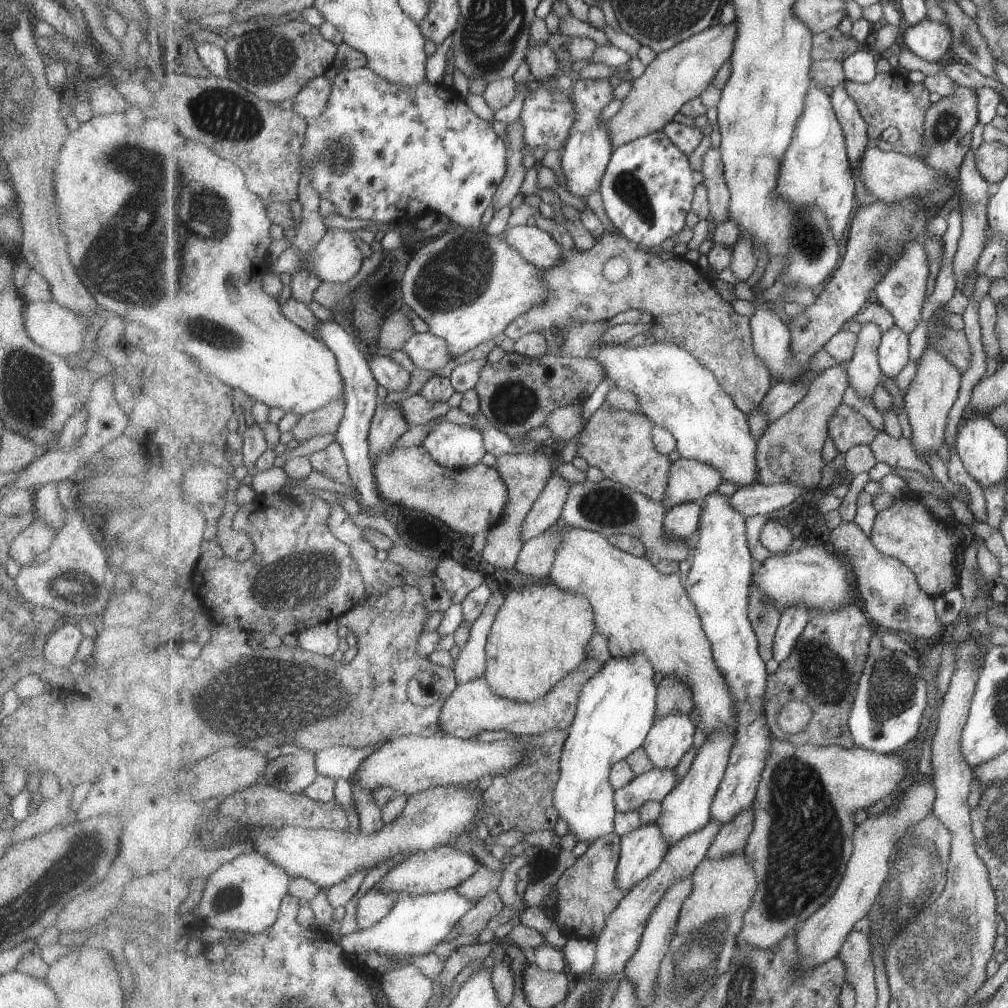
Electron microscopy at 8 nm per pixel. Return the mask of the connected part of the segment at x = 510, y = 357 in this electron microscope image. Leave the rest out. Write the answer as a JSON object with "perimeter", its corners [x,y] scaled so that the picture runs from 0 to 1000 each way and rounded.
{"perimeter":[[[505,349],[493,360],[481,361],[471,387],[476,394],[477,411],[507,436],[517,433],[519,437],[525,427],[540,423],[552,406],[578,402],[601,373],[600,365],[590,355],[546,351],[536,356]]]}

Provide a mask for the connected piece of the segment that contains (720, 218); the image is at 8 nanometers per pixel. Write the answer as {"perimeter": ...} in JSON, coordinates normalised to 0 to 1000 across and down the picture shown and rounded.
{"perimeter":[[[705,147],[698,158],[695,170],[698,173],[697,183],[702,187],[706,214],[704,217],[710,222],[715,222],[725,217],[723,210],[725,191],[718,172],[718,161],[714,148]]]}

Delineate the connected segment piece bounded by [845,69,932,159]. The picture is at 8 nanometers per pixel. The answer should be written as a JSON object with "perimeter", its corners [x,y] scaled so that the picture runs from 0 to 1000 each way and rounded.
{"perimeter":[[[886,68],[880,72],[872,72],[863,82],[849,82],[840,79],[840,91],[848,98],[853,107],[855,116],[863,125],[863,136],[873,138],[876,131],[883,126],[890,126],[892,139],[885,143],[884,150],[899,155],[918,158],[921,154],[921,145],[917,141],[919,128],[919,113],[924,107],[924,90],[917,82],[906,82],[900,76]]]}

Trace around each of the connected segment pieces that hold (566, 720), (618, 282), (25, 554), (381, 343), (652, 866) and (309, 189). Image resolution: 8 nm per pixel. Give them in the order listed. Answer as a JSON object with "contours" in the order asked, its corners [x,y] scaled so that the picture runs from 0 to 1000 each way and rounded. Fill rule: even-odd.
{"contours":[[[[582,652],[572,664],[564,668],[561,673],[558,673],[545,688],[529,696],[515,696],[494,689],[487,683],[481,672],[475,672],[465,677],[457,677],[454,683],[441,693],[438,702],[439,708],[437,711],[438,722],[443,726],[443,729],[449,729],[458,733],[475,733],[474,730],[483,725],[503,725],[513,731],[523,731],[525,729],[539,728],[542,724],[564,723],[573,706],[573,698],[578,682],[591,671],[599,662],[599,659],[593,654]]],[[[612,228],[601,230],[586,248],[576,249],[571,246],[559,246],[559,258],[551,266],[539,267],[539,278],[545,282],[545,294],[535,302],[523,308],[522,312],[511,315],[499,331],[511,340],[517,335],[539,327],[550,327],[557,330],[561,325],[568,325],[582,319],[604,318],[614,311],[624,307],[641,309],[646,312],[648,319],[660,325],[660,335],[656,341],[670,341],[689,352],[713,376],[721,391],[728,395],[729,401],[740,412],[749,409],[755,403],[768,381],[768,373],[761,360],[750,350],[746,330],[746,314],[737,313],[727,306],[725,300],[711,291],[704,283],[704,276],[696,271],[690,261],[672,254],[660,258],[654,252],[640,250],[630,241],[623,238]]],[[[33,509],[33,518],[25,522],[11,538],[9,538],[8,554],[19,563],[29,560],[37,550],[42,550],[53,537],[55,530],[39,512]]],[[[392,310],[378,323],[378,330],[375,334],[375,343],[389,348],[400,348],[400,343],[404,341],[412,332],[412,325],[402,313],[402,310]]],[[[642,816],[617,829],[613,880],[625,884],[648,867],[661,851],[665,835],[652,816]]],[[[303,171],[298,181],[296,197],[301,207],[300,221],[293,227],[294,233],[290,239],[290,244],[295,248],[301,248],[303,252],[309,250],[309,246],[314,244],[326,228],[317,210],[318,194],[309,181],[311,181],[311,175]]]]}

